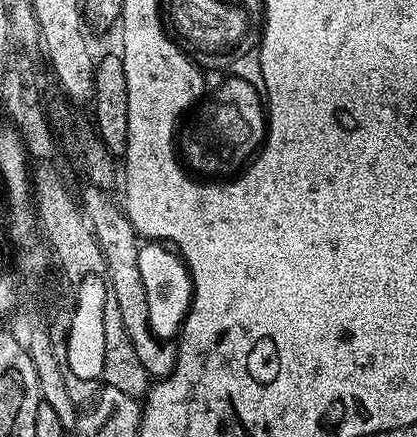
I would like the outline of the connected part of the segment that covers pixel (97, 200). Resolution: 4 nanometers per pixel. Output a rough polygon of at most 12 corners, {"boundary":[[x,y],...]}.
{"boundary":[[103,187],[80,205],[102,246],[109,293],[149,377],[176,368],[178,348],[149,326],[140,236]]}

